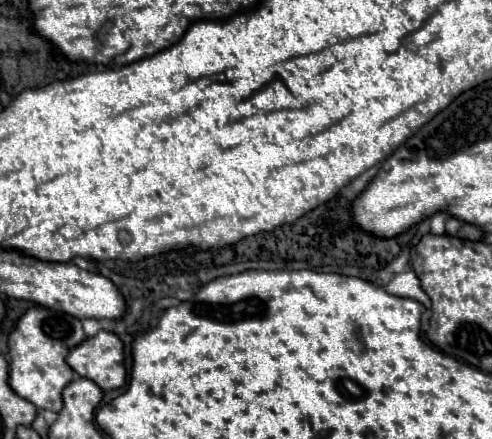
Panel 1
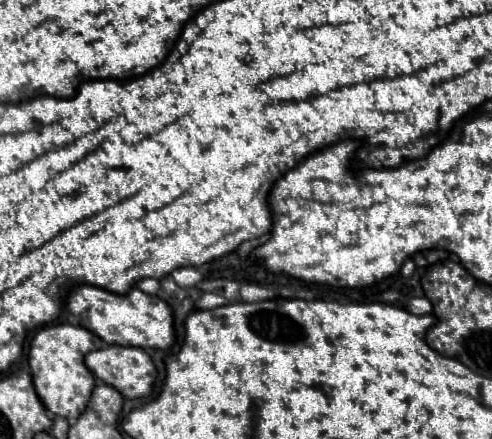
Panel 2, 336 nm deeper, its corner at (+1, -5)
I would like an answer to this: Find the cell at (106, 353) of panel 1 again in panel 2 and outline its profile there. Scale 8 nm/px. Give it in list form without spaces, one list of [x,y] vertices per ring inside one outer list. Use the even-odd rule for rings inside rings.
[[[107,346],[103,350],[89,352],[85,356],[85,364],[99,380],[117,388],[125,398],[149,396],[157,378],[157,370],[155,370],[151,356],[143,348],[133,348],[133,346]]]

